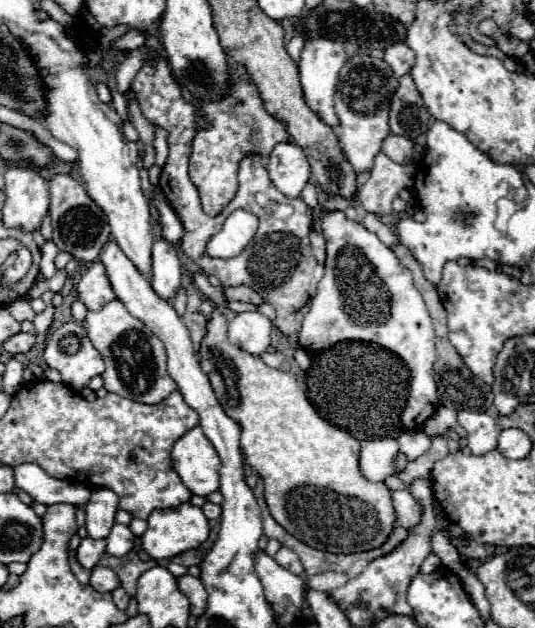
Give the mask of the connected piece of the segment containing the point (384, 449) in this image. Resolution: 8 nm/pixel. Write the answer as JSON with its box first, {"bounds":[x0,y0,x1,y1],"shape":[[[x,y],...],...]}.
{"bounds":[359,438,399,482],"shape":[[[393,438],[367,440],[361,446],[359,470],[369,482],[385,482],[385,478],[395,474],[397,454],[399,454],[399,444]]]}

